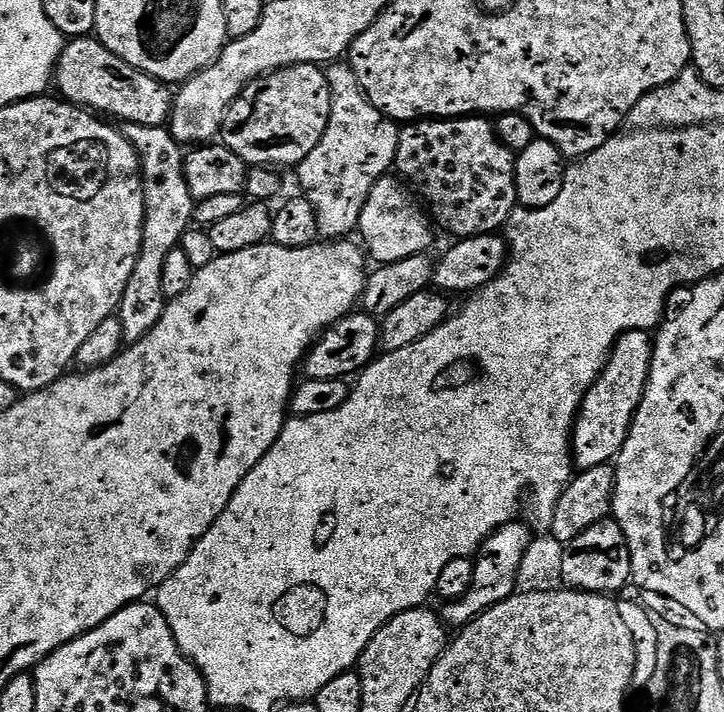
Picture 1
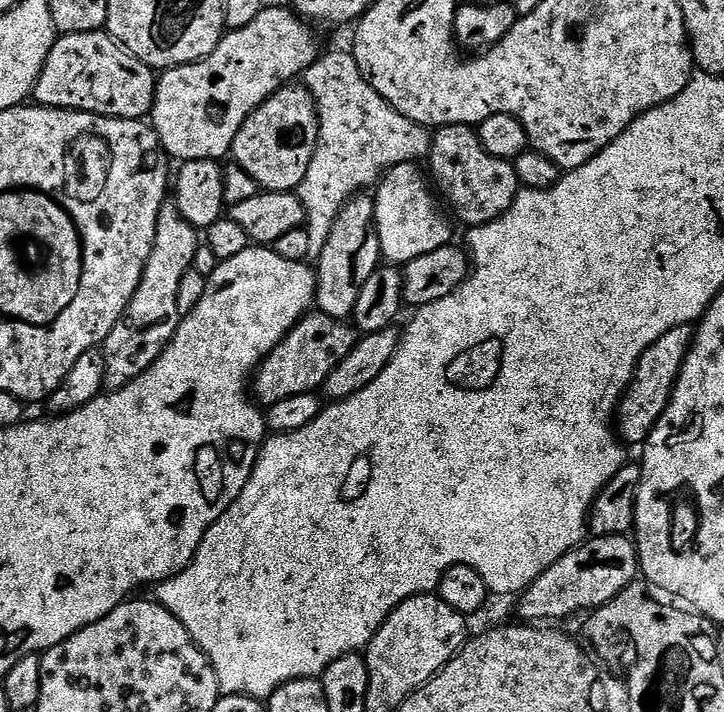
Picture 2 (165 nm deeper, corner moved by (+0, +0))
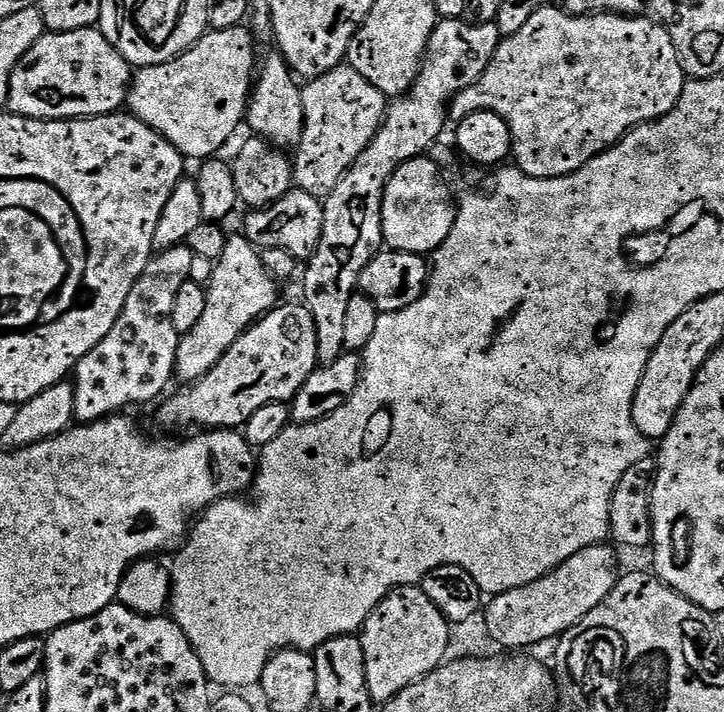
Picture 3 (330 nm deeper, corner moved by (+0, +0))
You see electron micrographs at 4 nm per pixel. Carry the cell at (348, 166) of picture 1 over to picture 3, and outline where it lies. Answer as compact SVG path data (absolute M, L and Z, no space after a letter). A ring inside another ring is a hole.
M351 66L332 68L322 76L309 79L303 85L302 91L305 120L304 137L299 147L304 150L304 161L298 164L298 184L310 195L324 198L336 189L340 180L352 169L357 158L379 135L386 115L386 98Z

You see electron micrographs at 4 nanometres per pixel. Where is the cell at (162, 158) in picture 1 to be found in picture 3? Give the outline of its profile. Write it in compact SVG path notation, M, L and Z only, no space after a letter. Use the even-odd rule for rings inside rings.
M186 246L171 248L153 255L152 261L146 266L144 275L138 278L134 290L130 290L130 298L126 298L126 306L122 310L118 322L114 322L114 330L110 330L110 334L106 334L106 338L102 338L102 342L106 342L106 350L152 352L150 388L148 388L148 360L146 360L146 366L142 368L142 372L146 370L146 380L142 380L142 388L138 388L130 394L126 390L116 392L112 398L114 402L110 402L110 404L100 402L102 406L92 406L92 404L86 406L88 402L76 400L75 419L81 425L93 424L96 420L123 413L128 410L124 408L132 408L135 404L148 404L151 400L156 399L159 401L169 391L169 389L167 390L168 383L176 376L176 355L180 349L181 338L181 333L177 332L174 326L174 300L178 298L178 292L182 290L182 286L189 283L192 258L192 251ZM144 382L146 382L146 390L144 390Z

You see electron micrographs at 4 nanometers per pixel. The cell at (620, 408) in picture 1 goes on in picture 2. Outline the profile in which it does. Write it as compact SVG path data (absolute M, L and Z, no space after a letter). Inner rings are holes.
M691 327L675 328L667 332L654 346L650 346L642 354L636 364L636 372L632 375L632 383L624 393L624 399L618 409L618 436L625 445L643 445L654 426L662 418L666 406L672 397L672 389L688 357L688 349L692 347L694 332Z

